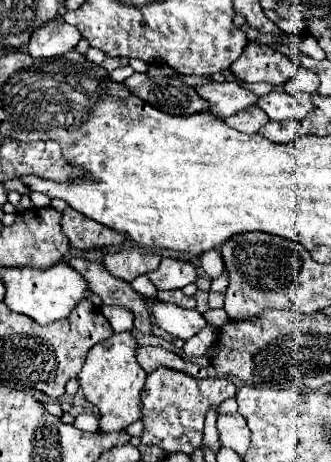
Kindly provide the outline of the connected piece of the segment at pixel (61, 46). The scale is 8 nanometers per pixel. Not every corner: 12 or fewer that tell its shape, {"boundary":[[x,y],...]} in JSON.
{"boundary":[[50,20],[32,34],[26,52],[52,58],[72,50],[80,32]]}

